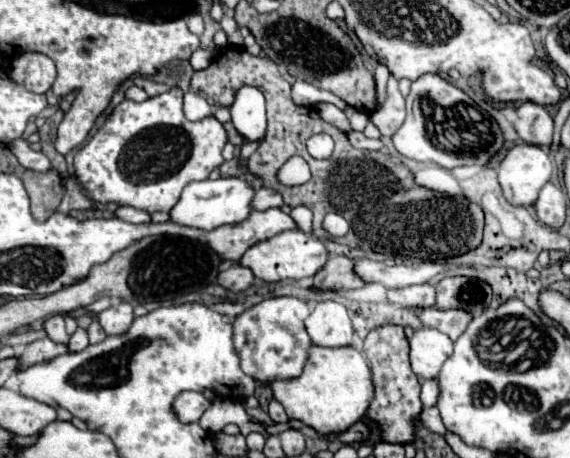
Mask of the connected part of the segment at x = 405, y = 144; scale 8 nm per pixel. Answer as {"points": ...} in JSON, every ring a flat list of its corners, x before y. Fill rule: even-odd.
{"points":[[424,74,412,82,410,94,406,96,406,122,392,136,392,142,406,158,434,162,448,170,458,166,484,166,504,146,498,122,438,74]]}

